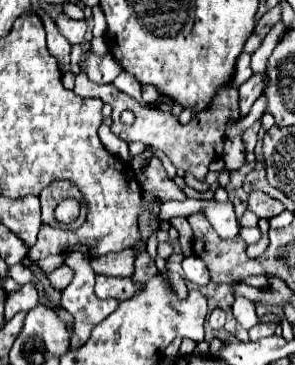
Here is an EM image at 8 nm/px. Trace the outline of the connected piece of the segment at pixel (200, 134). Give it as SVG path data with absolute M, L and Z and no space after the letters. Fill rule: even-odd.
M81 70L77 74L77 80L75 80L75 94L83 96L83 98L99 98L103 100L105 104L111 104L113 106L113 126L111 126L111 132L115 136L119 136L121 140L125 142L143 142L147 146L155 146L159 150L163 150L169 160L173 162L175 168L179 170L185 170L185 172L191 172L199 182L205 182L207 178L207 172L209 172L209 164L217 158L221 158L223 154L223 134L225 134L225 122L227 120L237 120L239 118L239 94L237 90L233 88L219 88L217 94L213 96L211 104L201 110L189 124L181 124L169 110L159 110L157 106L153 104L145 104L145 102L137 102L135 98L123 94L121 90L117 90L113 84L95 84L93 80L89 80L87 72ZM129 108L135 112L137 120L133 126L125 126L121 124L119 120L119 114Z

